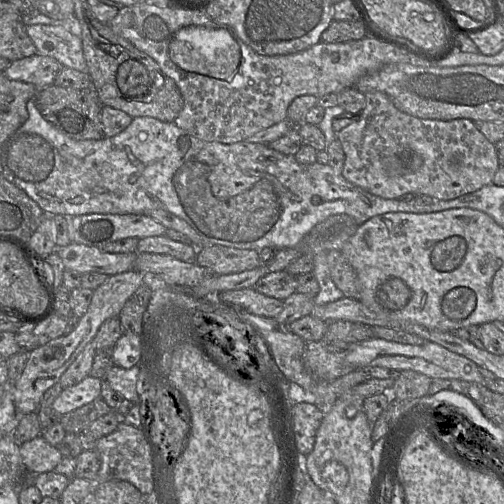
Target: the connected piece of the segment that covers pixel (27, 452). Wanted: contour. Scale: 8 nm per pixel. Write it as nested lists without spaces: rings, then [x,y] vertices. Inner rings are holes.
[[[42,435],[19,446],[22,461],[29,473],[51,472],[63,459],[58,447],[50,445]]]

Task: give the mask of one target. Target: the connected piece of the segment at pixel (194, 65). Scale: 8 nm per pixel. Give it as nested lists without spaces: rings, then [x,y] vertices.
[[[183,27],[173,37],[168,52],[171,60],[183,70],[219,80],[233,78],[241,63],[241,50],[227,27]]]

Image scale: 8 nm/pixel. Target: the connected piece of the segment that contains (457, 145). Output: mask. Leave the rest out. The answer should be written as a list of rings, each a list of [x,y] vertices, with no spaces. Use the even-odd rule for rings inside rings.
[[[379,91],[367,92],[365,98],[366,103],[360,113],[360,120],[337,132],[337,139],[345,154],[342,175],[347,181],[384,199],[406,199],[408,195],[427,195],[438,200],[452,200],[492,184],[500,167],[495,145],[486,139],[472,120],[420,119],[397,109],[391,99]],[[409,154],[422,159],[421,167],[404,175],[389,175],[390,159],[405,158]]]

